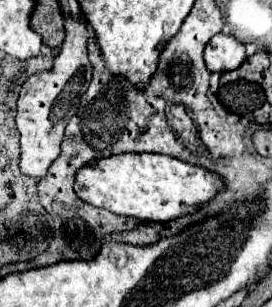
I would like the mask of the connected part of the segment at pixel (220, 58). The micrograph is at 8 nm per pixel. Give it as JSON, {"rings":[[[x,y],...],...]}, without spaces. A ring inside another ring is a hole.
{"rings":[[[216,34],[210,38],[204,50],[204,60],[210,72],[230,72],[246,60],[246,48],[242,42],[238,42],[234,36],[228,34]]]}

